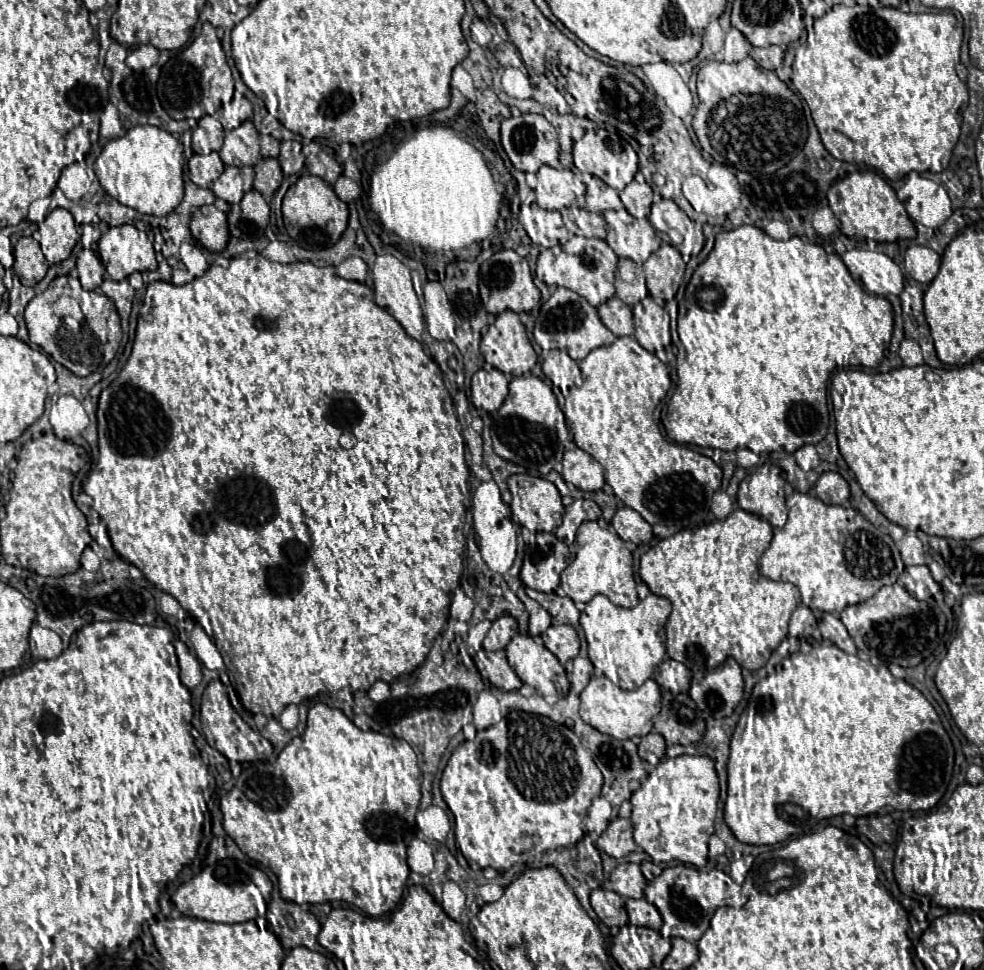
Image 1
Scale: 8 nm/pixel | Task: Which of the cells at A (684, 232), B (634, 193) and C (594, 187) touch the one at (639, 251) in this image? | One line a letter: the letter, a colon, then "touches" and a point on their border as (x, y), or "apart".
A: touches (655, 229)
B: touches (631, 215)
C: touches (614, 209)

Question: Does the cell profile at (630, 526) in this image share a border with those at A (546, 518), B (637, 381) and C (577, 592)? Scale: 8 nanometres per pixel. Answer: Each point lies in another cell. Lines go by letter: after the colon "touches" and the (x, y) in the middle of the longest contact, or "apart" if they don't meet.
A: apart
B: touches (639, 513)
C: touches (616, 533)

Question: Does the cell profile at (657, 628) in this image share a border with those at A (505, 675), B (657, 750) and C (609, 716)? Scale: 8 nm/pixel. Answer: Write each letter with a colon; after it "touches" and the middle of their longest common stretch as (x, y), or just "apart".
A: apart
B: apart
C: touches (621, 687)

